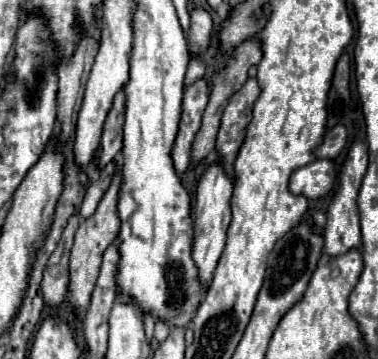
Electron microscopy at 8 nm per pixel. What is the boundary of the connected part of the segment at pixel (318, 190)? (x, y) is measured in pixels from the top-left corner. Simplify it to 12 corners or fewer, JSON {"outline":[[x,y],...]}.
{"outline":[[313,161],[289,179],[289,191],[325,197],[335,185],[333,161]]}

